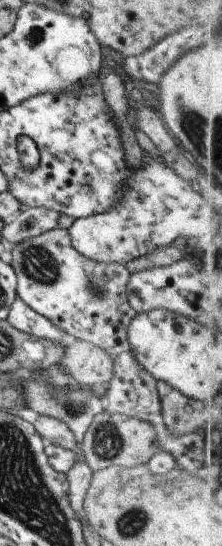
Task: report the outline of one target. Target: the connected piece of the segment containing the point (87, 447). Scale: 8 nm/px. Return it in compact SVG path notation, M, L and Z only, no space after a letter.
M102 410L86 429L86 434L78 450L81 458L96 472L111 466L132 468L144 465L161 450L161 446L153 424L141 418Z

